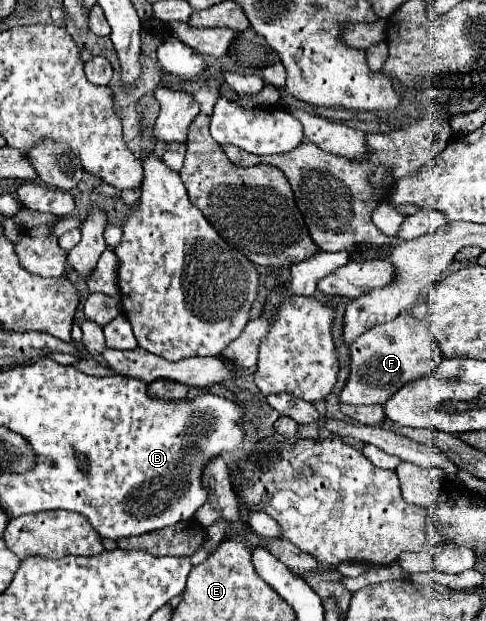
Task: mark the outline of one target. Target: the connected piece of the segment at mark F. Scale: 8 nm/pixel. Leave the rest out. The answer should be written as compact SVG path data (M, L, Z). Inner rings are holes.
M409 312L399 314L387 324L373 326L361 334L351 346L351 376L341 392L343 404L371 406L385 404L401 386L431 376L441 364L441 352L435 340L429 340L429 330Z

